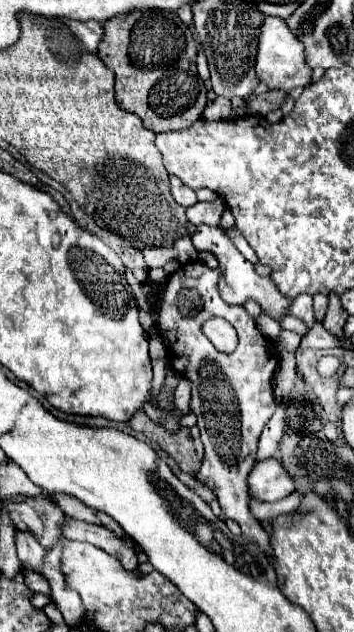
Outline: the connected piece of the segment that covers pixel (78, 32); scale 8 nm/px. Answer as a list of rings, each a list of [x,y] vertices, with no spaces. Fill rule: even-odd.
[[[62,19],[66,25],[70,25],[72,33],[86,45],[86,49],[90,53],[96,53],[98,49],[98,43],[102,41],[102,25],[98,21],[88,21],[88,23],[82,23],[82,21],[72,21],[72,19]]]

